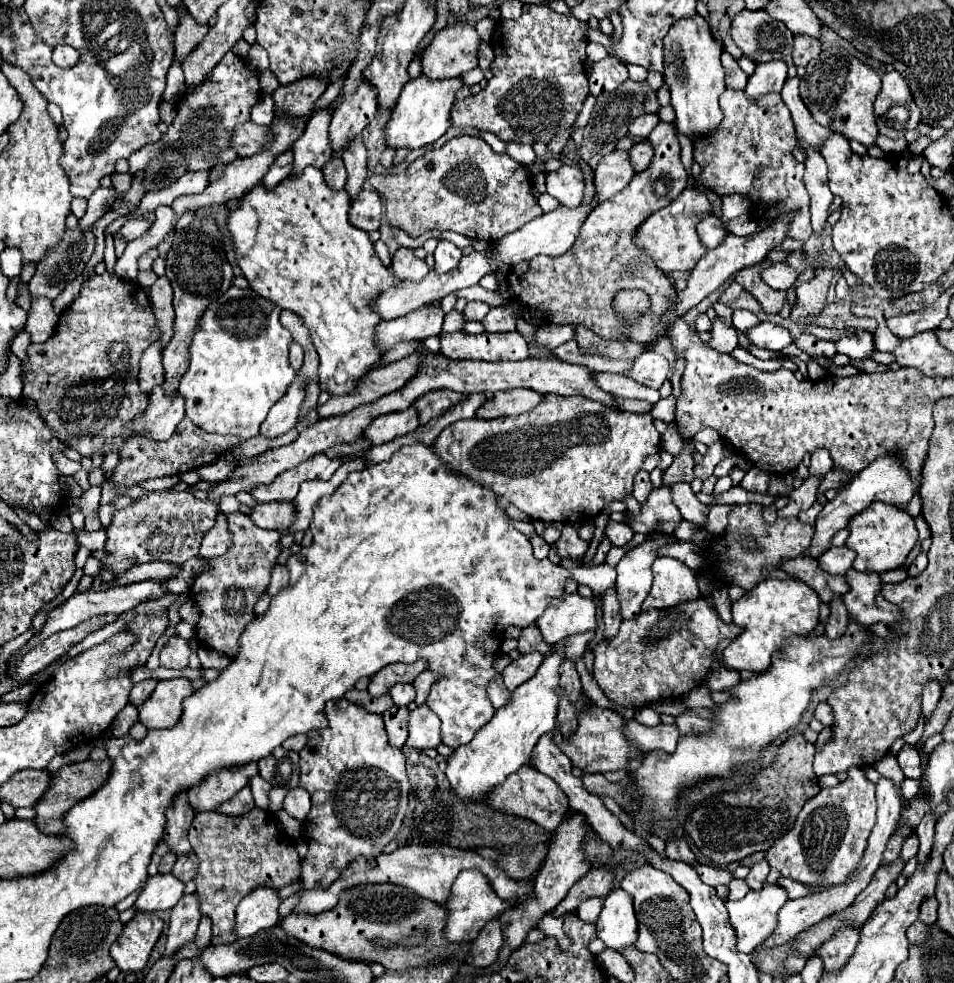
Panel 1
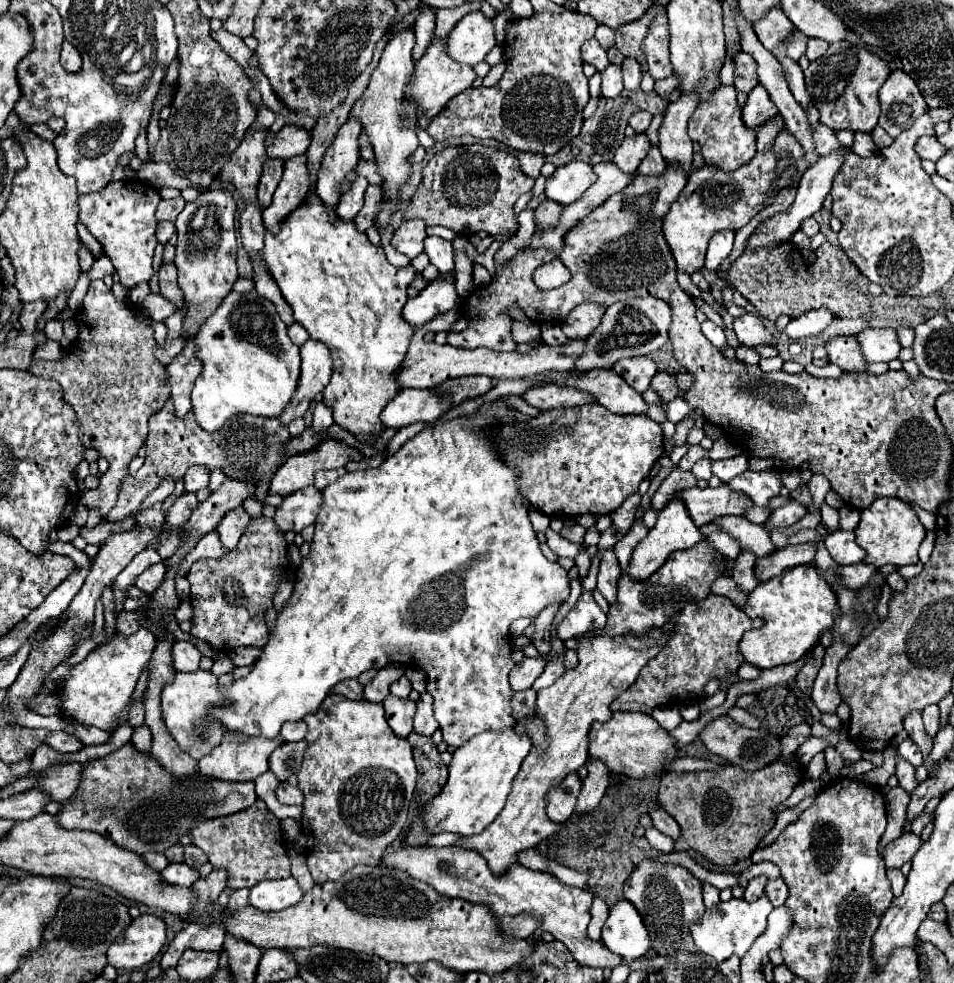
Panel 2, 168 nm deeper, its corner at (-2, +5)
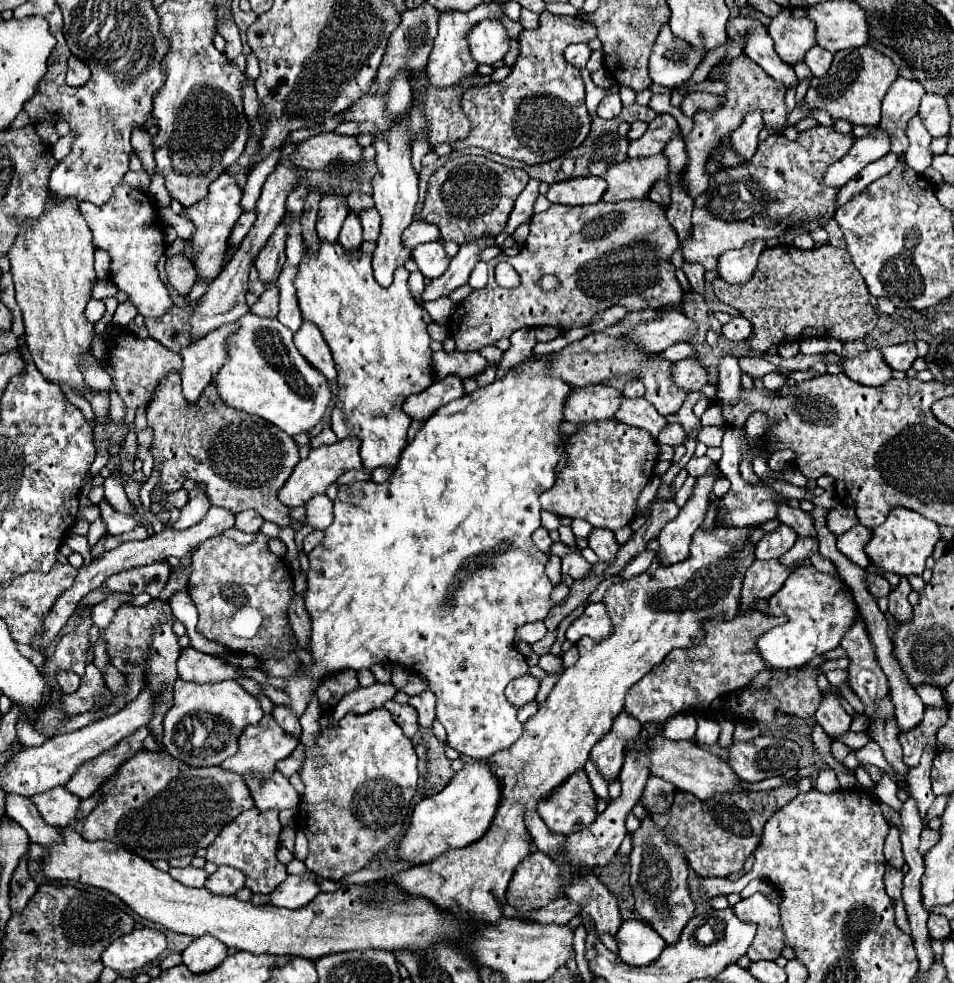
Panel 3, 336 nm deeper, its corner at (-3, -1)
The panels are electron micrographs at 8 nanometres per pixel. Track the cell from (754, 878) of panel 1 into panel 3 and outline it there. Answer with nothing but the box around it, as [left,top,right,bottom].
[732,893,784,961]

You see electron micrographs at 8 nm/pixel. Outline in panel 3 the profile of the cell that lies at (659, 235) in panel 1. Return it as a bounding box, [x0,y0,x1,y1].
[682,127,854,271]

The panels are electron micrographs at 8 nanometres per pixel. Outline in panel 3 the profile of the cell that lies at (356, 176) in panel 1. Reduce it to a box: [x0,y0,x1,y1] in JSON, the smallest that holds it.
[338,213,364,251]

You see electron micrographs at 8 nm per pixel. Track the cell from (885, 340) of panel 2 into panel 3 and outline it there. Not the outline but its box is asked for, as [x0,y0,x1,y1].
[882,343,918,371]

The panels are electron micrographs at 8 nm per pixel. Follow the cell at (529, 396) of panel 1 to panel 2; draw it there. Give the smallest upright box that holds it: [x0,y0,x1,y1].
[521,383,595,411]

